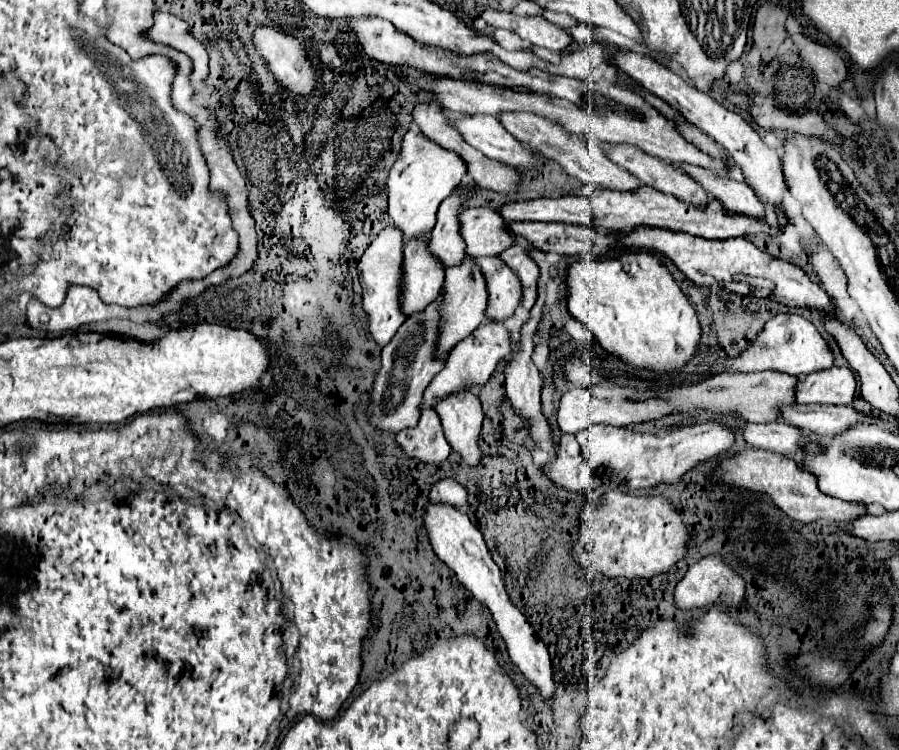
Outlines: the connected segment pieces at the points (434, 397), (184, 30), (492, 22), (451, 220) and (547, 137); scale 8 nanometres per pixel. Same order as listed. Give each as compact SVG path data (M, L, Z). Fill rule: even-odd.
M483 322L477 330L473 330L467 338L463 338L451 352L449 352L449 358L443 366L443 370L431 380L431 384L427 386L427 390L423 392L423 400L419 404L421 410L425 408L435 408L435 402L451 396L451 394L457 394L457 392L463 392L467 388L479 388L479 386L485 386L489 376L493 374L495 366L507 358L509 354L513 352L513 344L509 340L509 332L505 330L503 322Z
M155 12L155 24L153 28L147 32L147 36L155 42L173 46L185 54L189 54L193 58L193 86L199 88L207 76L209 76L209 54L205 50L205 44L201 40L197 40L189 26L175 18L173 14L163 14L163 12Z
M493 8L485 10L481 18L493 28L507 28L519 34L523 40L531 42L533 46L541 46L551 52L563 52L571 44L571 36L565 30L547 22L545 18L521 18L517 14Z
M449 196L437 212L437 224L431 232L427 250L441 262L447 270L451 266L459 266L465 256L465 242L459 230L459 208L463 204L461 196Z
M503 112L503 116L501 114L497 116L497 120L521 144L537 150L545 158L551 158L551 160L559 162L563 166L563 170L567 170L569 176L577 178L583 184L595 184L603 190L615 190L615 192L635 192L643 186L633 174L619 168L611 160L607 160L607 156L599 148L591 148L583 138L579 138L577 134L571 134L569 130L561 128L559 124L555 124L555 122L551 122L543 116L527 114L527 112Z

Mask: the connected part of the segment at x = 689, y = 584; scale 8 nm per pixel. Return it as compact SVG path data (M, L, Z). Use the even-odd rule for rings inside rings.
M711 554L693 564L685 578L675 588L675 606L679 610L703 608L703 606L719 606L727 610L737 610L745 596L745 580L725 562L721 554Z

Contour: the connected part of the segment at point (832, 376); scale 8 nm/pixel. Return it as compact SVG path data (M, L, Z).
M827 368L807 374L795 386L797 404L851 404L855 394L855 376L849 368Z

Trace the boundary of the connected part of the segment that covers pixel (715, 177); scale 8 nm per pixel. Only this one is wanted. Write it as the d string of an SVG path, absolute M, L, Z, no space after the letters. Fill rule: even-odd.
M683 164L683 170L693 180L697 180L711 198L719 198L727 210L737 214L747 214L753 218L765 218L763 204L757 200L755 192L745 182L731 180L725 174L713 174L711 170L691 164Z

